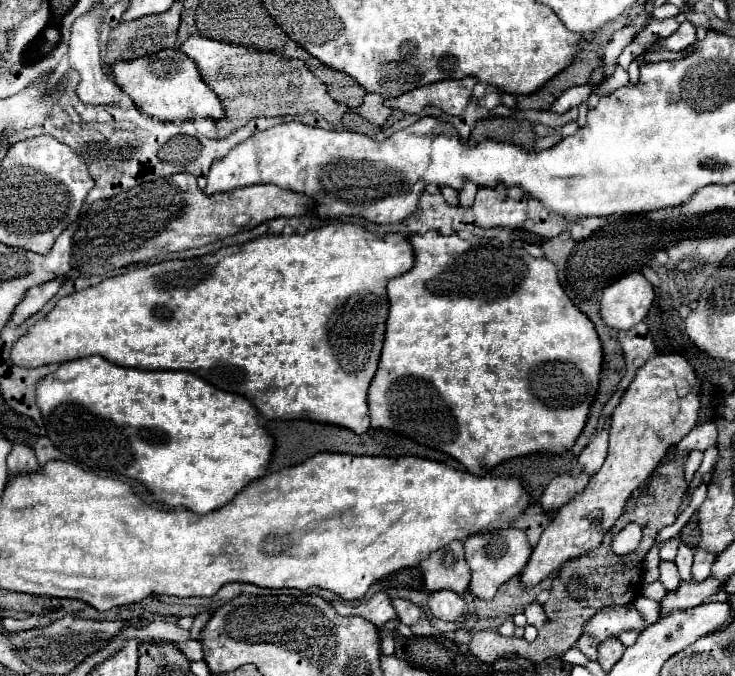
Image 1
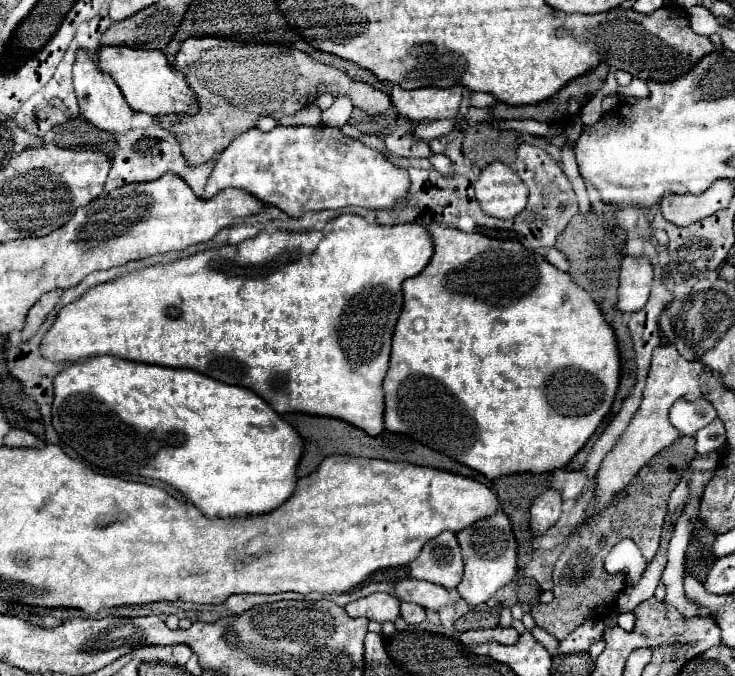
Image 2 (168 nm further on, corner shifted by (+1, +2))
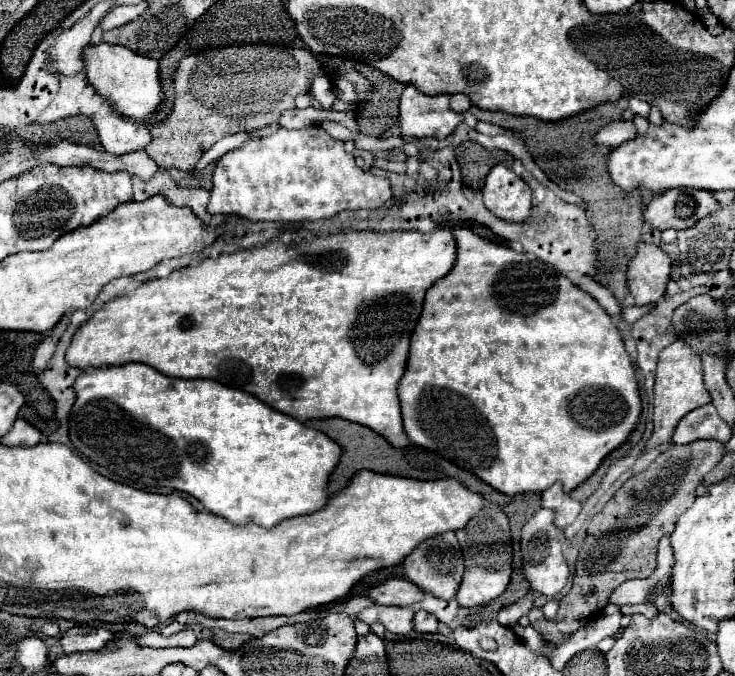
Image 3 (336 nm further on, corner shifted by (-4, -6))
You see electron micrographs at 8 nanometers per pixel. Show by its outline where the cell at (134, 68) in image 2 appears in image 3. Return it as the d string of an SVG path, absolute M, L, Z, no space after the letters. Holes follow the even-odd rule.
M110 43L86 45L86 49L82 51L82 61L88 83L96 89L98 95L106 97L106 101L112 105L116 113L132 119L146 119L158 109L162 101L158 61L136 55L134 51L122 45L110 45Z

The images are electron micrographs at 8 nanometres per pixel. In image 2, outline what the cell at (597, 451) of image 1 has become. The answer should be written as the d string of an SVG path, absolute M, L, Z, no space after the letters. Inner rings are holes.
M557 469L551 481L553 489L563 491L563 499L577 499L585 489L585 485L589 485L589 477L585 475L585 469L579 469L579 471Z

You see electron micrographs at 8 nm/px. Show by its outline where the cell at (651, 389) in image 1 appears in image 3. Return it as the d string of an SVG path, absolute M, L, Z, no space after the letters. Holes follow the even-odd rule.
M676 339L666 347L658 359L656 383L654 383L654 433L646 443L646 451L660 447L664 441L672 441L672 433L678 421L696 407L710 403L710 395L702 383L702 361L700 355L692 351L682 339Z

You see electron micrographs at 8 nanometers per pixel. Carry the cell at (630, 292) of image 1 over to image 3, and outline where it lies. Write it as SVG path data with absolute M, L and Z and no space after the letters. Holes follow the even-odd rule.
M640 241L636 247L636 255L630 259L628 263L628 289L636 301L636 305L648 305L648 303L656 303L664 293L666 293L666 285L670 281L670 267L672 267L672 259L654 243L644 243Z

